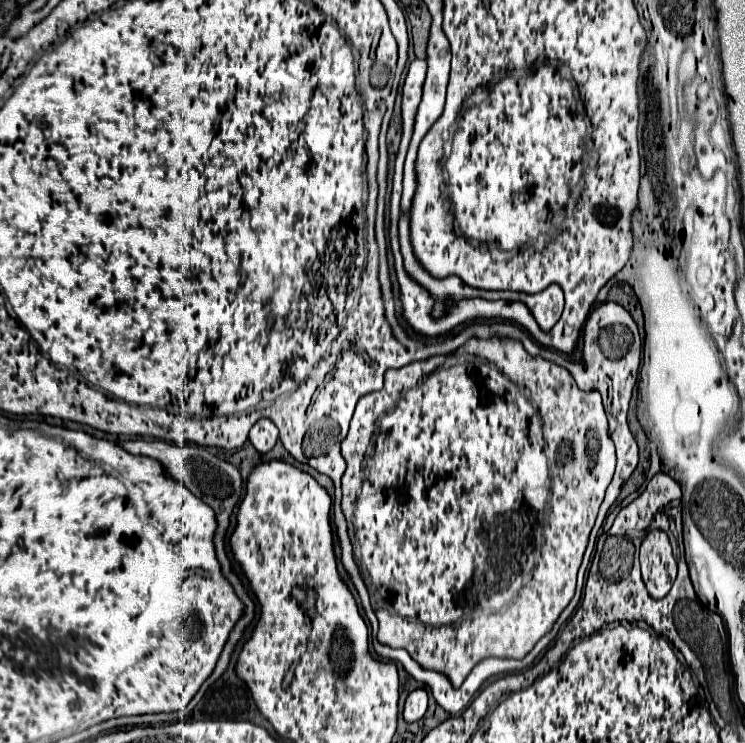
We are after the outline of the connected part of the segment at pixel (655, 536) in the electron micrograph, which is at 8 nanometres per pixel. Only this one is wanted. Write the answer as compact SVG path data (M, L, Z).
M652 530L640 546L642 580L654 600L664 598L676 580L676 560L662 530Z

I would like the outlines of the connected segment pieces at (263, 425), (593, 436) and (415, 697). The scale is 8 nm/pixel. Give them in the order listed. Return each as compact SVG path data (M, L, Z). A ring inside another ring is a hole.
M268 418L258 420L256 426L250 430L250 442L254 444L254 448L260 454L270 452L274 448L276 440L278 440L278 428Z
M492 336L486 340L470 338L460 350L446 355L446 357L434 356L424 361L412 362L400 370L386 370L384 388L360 398L354 418L350 422L348 436L342 442L342 456L346 460L346 472L342 476L342 512L348 522L352 543L360 542L360 545L353 544L354 559L356 562L360 562L360 550L362 550L362 564L366 566L366 570L372 578L372 584L376 586L378 594L392 606L392 610L384 608L384 610L376 612L378 622L380 622L378 642L386 644L390 648L408 650L408 654L422 668L444 674L452 682L454 688L460 688L460 684L470 674L470 670L480 660L490 658L490 656L522 660L536 646L538 638L542 638L544 634L548 634L552 630L554 622L558 620L558 616L562 614L562 610L568 606L568 602L574 596L576 572L580 568L584 550L588 546L588 536L590 536L590 530L594 528L598 508L604 500L604 492L606 492L606 488L612 480L614 468L616 468L614 442L608 436L608 420L606 420L600 392L598 390L590 390L590 392L580 390L576 386L572 374L566 368L562 368L550 360L544 360L542 356L530 356L524 350L520 340L498 338L498 336ZM540 546L542 546L542 554L534 568L536 548L540 548Z
M418 688L418 690L410 692L410 696L404 702L404 710L402 710L404 722L420 720L424 716L426 708L428 708L428 694L426 694L426 690Z

